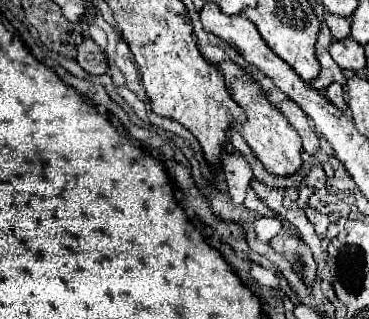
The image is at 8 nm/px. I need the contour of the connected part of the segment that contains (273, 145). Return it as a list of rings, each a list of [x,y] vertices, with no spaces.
[[[220,63],[218,69],[224,75],[228,93],[246,113],[246,123],[240,125],[238,129],[240,129],[240,135],[244,137],[244,141],[252,147],[254,155],[262,161],[262,165],[266,167],[268,173],[272,173],[272,175],[294,175],[302,165],[302,159],[300,159],[302,141],[300,141],[298,133],[288,125],[286,117],[266,99],[260,85],[256,85],[252,75],[248,75],[242,67],[238,67],[234,63]]]

